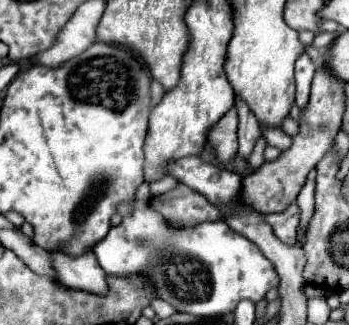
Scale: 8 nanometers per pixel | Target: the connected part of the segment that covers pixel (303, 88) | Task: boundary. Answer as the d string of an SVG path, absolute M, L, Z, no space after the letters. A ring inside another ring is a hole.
M303 54L295 62L295 80L297 80L295 104L299 106L299 110L303 110L303 106L307 106L307 100L309 100L309 94L311 94L311 80L313 80L315 70L317 70L317 66L309 58L309 54Z

